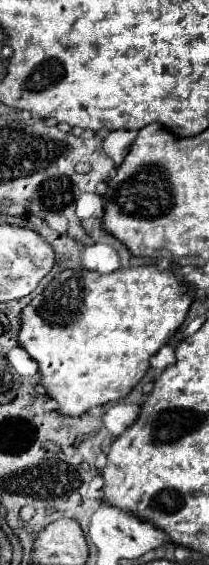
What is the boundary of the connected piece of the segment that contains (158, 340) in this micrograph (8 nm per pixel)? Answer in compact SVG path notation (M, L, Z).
M156 267L118 269L108 275L66 269L22 309L18 343L38 363L38 373L42 375L48 397L58 403L56 411L60 415L78 417L90 407L124 399L138 385L150 367L150 357L166 345L182 325L190 303L188 285L174 273L158 271Z

